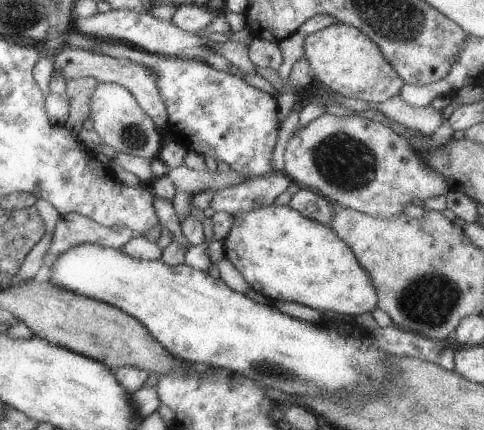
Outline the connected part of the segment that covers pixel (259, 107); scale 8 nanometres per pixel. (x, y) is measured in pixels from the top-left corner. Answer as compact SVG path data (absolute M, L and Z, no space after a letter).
M72 28L65 30L63 41L84 51L121 58L141 64L155 74L155 84L168 114L168 129L173 140L187 151L211 156L226 162L231 169L249 177L274 173L271 166L273 145L277 137L277 102L269 94L247 84L237 75L217 70L195 59L180 59L145 52L119 41L95 40L81 36Z

